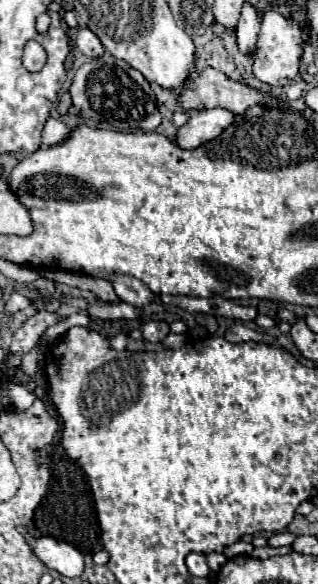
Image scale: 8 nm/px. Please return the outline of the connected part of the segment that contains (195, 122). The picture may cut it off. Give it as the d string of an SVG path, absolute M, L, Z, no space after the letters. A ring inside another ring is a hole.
M221 107L209 109L209 111L195 111L189 121L177 129L175 143L181 149L195 149L209 139L215 139L225 127L233 123L235 115L231 111L225 111Z

